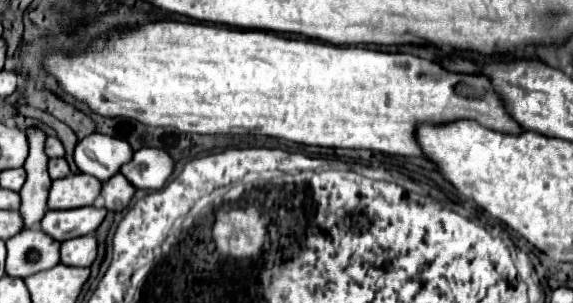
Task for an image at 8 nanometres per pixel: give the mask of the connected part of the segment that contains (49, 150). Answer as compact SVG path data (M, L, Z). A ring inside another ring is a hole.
M49 137L47 145L45 145L45 153L49 157L65 157L65 147L57 137Z

